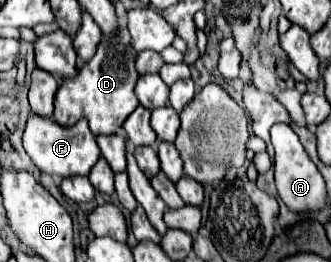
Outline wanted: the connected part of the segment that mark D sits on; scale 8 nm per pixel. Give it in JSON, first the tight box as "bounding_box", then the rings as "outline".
{"bounding_box":[54,27,138,135],"outline":[[[126,27],[118,33],[116,39],[102,39],[96,55],[80,67],[80,73],[72,79],[62,81],[56,93],[54,121],[62,127],[72,127],[80,119],[86,119],[94,135],[114,135],[126,121],[126,117],[138,107],[134,95],[134,85],[138,81],[138,71],[134,67],[136,53],[128,49],[128,31]]]}

